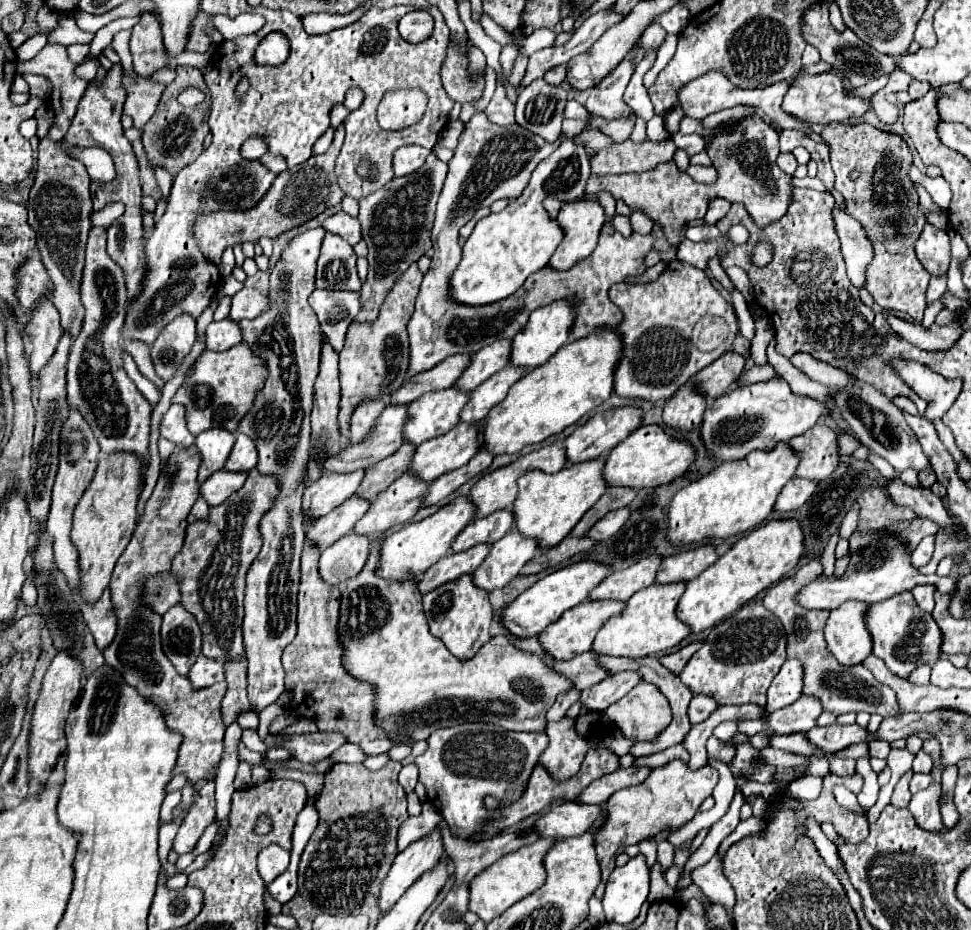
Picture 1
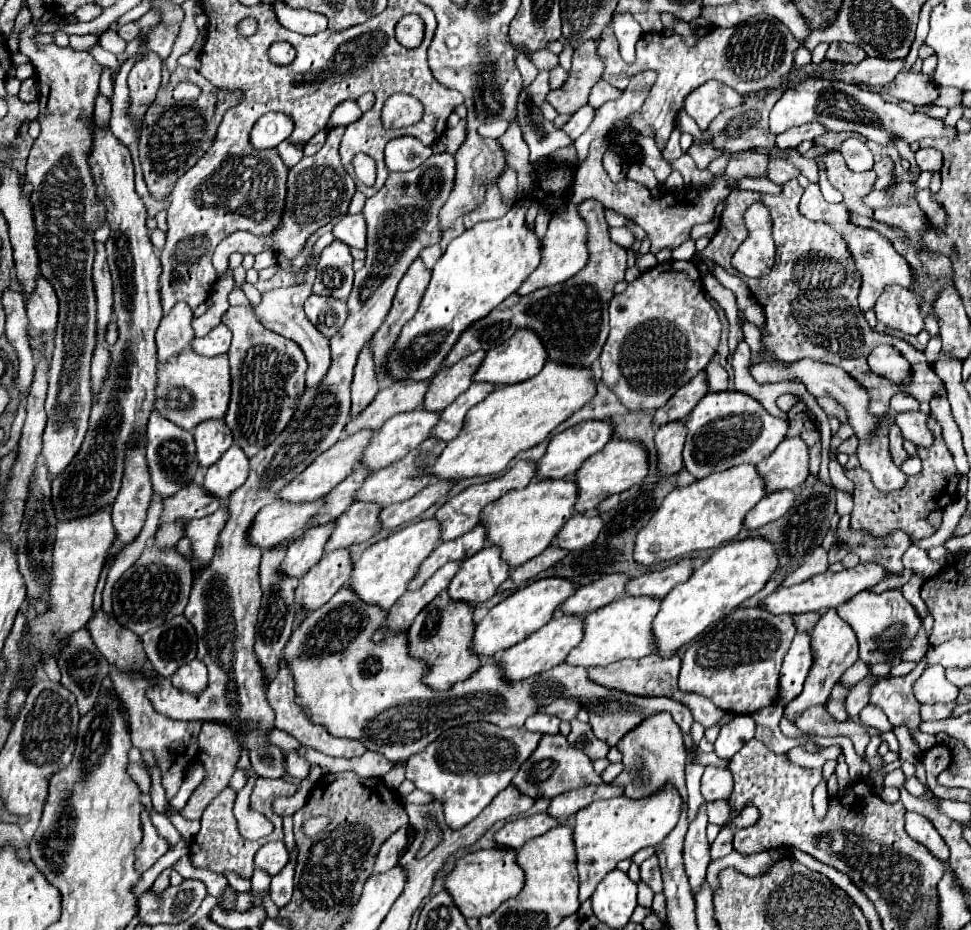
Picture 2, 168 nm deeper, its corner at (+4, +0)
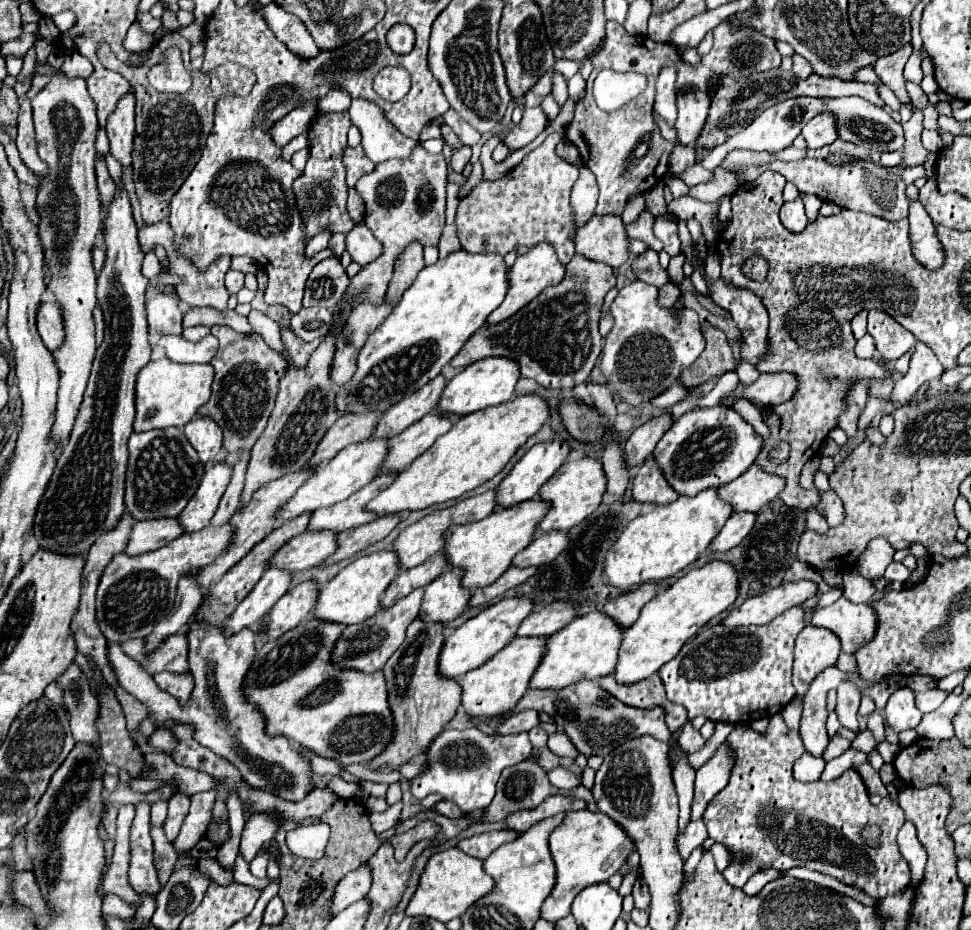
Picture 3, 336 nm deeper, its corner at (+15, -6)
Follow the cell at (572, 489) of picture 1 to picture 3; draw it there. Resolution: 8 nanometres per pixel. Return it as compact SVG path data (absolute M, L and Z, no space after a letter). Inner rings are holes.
M534 497L530 501L522 501L512 507L496 509L492 515L466 525L456 525L446 531L446 547L444 553L450 559L450 565L462 567L466 571L462 585L464 587L486 587L494 583L510 565L516 553L526 549L532 539L534 531L538 529L538 523L544 519L552 503Z

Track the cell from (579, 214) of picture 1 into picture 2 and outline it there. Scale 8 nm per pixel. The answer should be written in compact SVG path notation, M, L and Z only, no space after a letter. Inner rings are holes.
M567 203L563 213L555 215L551 219L551 225L549 225L547 233L541 239L541 265L525 279L525 283L517 289L517 295L523 297L523 295L529 295L537 289L553 287L557 283L565 283L567 279L571 279L571 275L581 271L583 265L587 263L587 243L585 241L587 241L587 225L577 215L575 205Z

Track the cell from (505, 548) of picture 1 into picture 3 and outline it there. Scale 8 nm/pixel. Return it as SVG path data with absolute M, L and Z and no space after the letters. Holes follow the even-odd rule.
M444 571L426 587L420 617L424 621L448 623L468 609L470 597L472 591L460 587L460 575L456 575L456 571Z

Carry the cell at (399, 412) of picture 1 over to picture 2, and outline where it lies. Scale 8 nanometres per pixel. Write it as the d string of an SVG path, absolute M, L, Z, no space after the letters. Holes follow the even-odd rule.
M363 431L363 433L355 433L355 437L345 437L345 439L337 441L331 449L327 449L321 457L317 457L305 471L301 471L293 481L289 481L277 493L277 499L285 501L285 503L311 503L311 501L325 497L335 485L339 485L339 481L343 481L343 477L347 477L351 473L351 465L355 465L355 461L359 461L359 449L363 449L363 445L367 445L367 437L371 437L371 433Z

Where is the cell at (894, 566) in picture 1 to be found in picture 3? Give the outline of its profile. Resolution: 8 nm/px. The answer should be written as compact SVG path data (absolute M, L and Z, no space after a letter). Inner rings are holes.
M796 581L782 583L776 589L770 589L762 595L746 599L738 609L734 609L724 625L740 627L740 625L766 625L784 611L792 607L800 607L806 599L818 595L818 585L814 581Z

